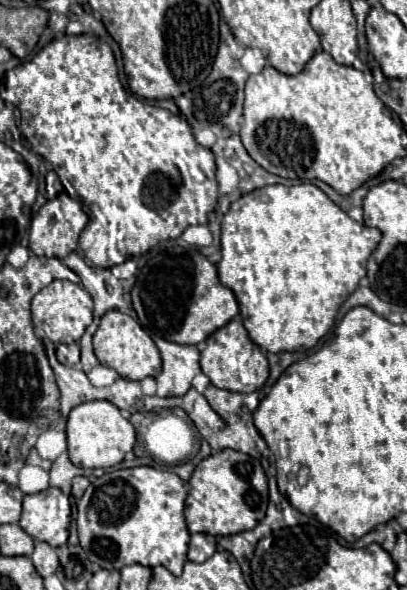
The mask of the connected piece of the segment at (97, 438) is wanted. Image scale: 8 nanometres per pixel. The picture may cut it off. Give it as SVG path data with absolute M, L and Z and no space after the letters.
M87 401L71 409L67 419L69 459L77 467L113 467L123 461L135 445L135 429L109 401Z

